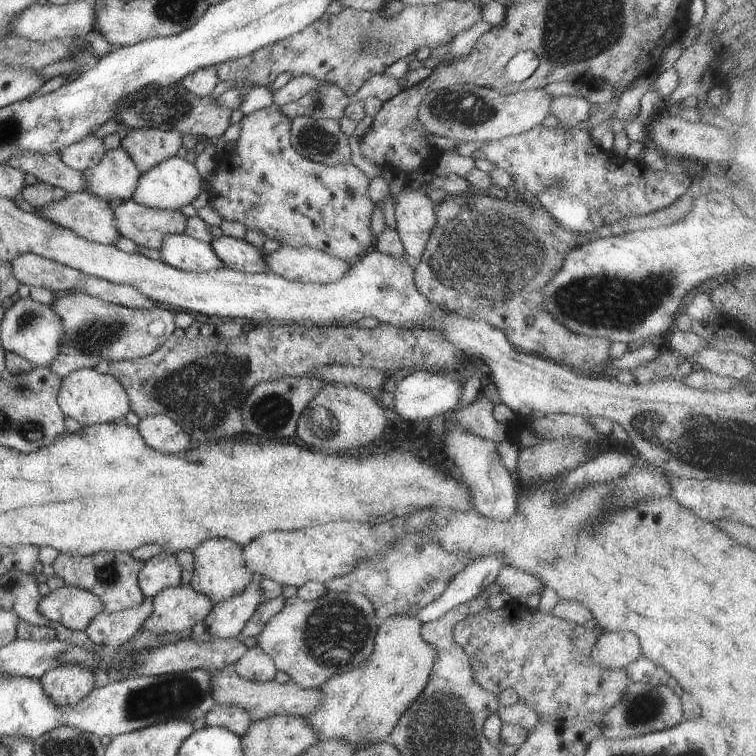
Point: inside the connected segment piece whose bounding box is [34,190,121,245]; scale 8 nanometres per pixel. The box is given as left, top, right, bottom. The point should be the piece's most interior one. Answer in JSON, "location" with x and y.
{"location":[87,215]}

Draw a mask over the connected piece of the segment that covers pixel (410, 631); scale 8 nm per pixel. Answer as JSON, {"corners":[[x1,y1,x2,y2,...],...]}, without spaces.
{"corners":[[402,615,388,617,380,622,375,636,375,647,369,659,354,670,325,681,320,686,321,705,304,718,318,733,320,741,342,739,356,745,383,742,408,706,422,694,424,687,428,684,436,657,436,647,422,638,421,622,416,617]]}

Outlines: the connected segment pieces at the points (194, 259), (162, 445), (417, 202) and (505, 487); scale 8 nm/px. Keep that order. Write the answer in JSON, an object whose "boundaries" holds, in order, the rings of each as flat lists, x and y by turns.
{"boundaries":[[[185,232,164,237,159,251,162,262,186,272,205,273,224,267,210,243,192,238]],[[166,415,141,418,137,429,148,446,164,454,184,452,190,446,190,436]],[[403,187,395,200,396,228,406,254,416,263,435,225,437,204,424,190,411,187]],[[474,374,464,386,458,404,452,411,445,412,445,429,443,437,443,447,446,456,453,460,453,463,460,471,459,476,471,491,472,506,481,514,495,521,501,521,510,518,517,509,517,502,519,498,519,481,517,476,508,471,502,461,501,452,494,441,490,439,483,439,475,434,469,433,452,423,446,421,451,412,459,411,464,407,470,406,479,396,480,390,480,376,482,374]]]}

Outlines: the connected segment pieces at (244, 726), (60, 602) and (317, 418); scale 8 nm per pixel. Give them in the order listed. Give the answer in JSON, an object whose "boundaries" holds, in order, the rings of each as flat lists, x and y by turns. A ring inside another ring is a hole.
{"boundaries":[[[214,705,206,714,206,726,224,727,241,737,251,727,253,721,244,707,234,705]],[[68,585,43,596,39,609,48,622,54,620,72,630,85,630,90,621,105,610,96,594]],[[328,383,301,412,297,422,296,442,312,446,312,450,334,450,336,454,370,444,384,432,388,420,386,408,376,402,376,396,354,385]]]}

